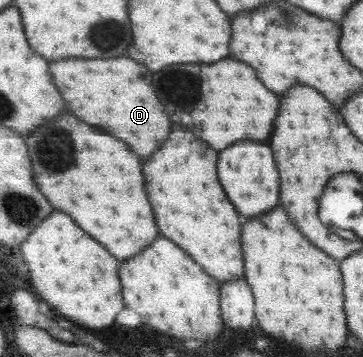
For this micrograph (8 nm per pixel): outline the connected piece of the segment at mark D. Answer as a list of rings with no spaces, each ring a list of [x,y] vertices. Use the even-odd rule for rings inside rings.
[[[128,57],[54,61],[54,79],[58,79],[58,87],[62,87],[72,115],[78,115],[84,123],[94,123],[100,131],[118,135],[118,139],[130,143],[142,159],[148,159],[160,149],[162,141],[170,135],[170,107],[166,107],[166,103],[162,103],[164,107],[160,105],[162,95],[158,95],[158,87],[152,87],[152,73]]]

